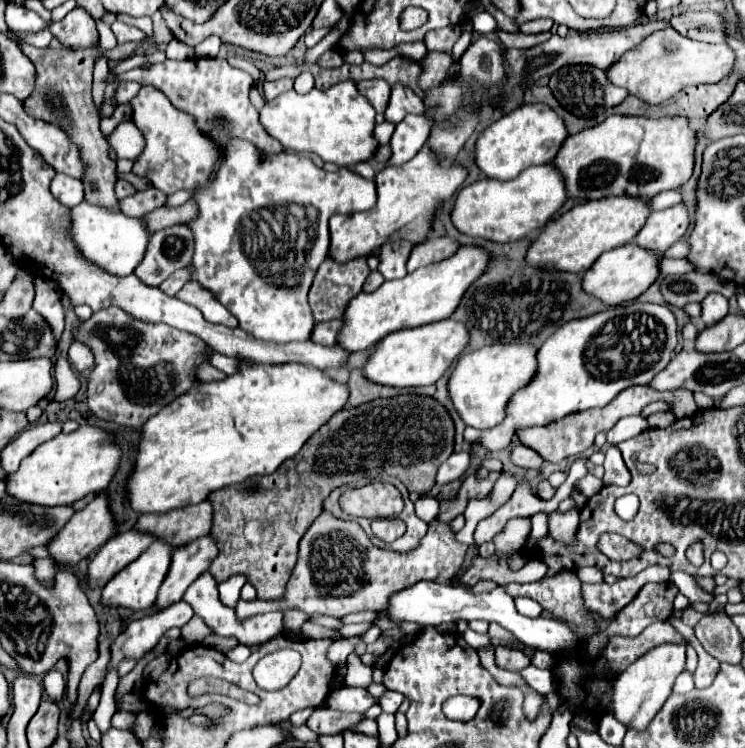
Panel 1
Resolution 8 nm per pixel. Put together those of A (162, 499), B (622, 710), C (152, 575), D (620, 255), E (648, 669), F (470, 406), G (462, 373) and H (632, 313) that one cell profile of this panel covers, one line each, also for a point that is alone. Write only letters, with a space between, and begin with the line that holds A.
A
B E
C
D
F G
H

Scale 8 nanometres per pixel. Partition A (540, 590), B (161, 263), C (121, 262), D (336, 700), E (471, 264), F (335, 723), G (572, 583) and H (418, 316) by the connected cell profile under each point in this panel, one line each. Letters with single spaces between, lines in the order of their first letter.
A G
B
C
D
E H
F

